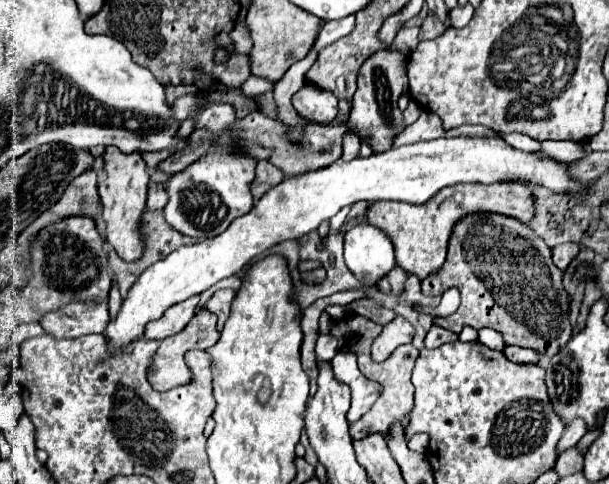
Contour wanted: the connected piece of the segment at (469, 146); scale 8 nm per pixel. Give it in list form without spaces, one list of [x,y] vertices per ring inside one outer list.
[[[437,138],[415,142],[409,146],[389,148],[387,152],[375,152],[369,158],[357,156],[351,162],[337,160],[325,168],[311,170],[299,176],[289,176],[259,202],[253,204],[249,214],[239,216],[231,226],[205,242],[181,246],[167,258],[149,266],[129,290],[127,298],[115,320],[109,322],[105,336],[113,348],[123,348],[131,340],[143,336],[143,328],[149,320],[157,320],[163,312],[177,302],[197,296],[209,290],[219,280],[241,272],[255,256],[273,248],[275,244],[301,238],[325,220],[331,220],[341,208],[353,206],[359,200],[399,200],[397,196],[411,196],[411,204],[423,204],[435,196],[441,188],[459,182],[503,182],[503,180],[531,180],[533,184],[547,186],[553,192],[583,192],[583,186],[569,178],[563,162],[553,158],[535,158],[527,152],[515,150],[501,138]]]

